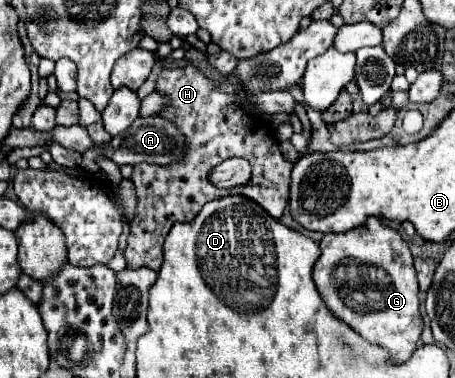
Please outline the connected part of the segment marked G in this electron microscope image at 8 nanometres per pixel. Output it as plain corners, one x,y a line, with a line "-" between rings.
368,218
366,224
360,228
342,234
322,236
320,248
322,256
314,266
314,282
330,310
338,318
348,322
366,340
388,348
394,362
404,362
406,358
410,358
410,354
418,348
424,324
420,316
420,290
416,270
412,264
412,254
408,244
400,238
400,234
382,224
380,218

